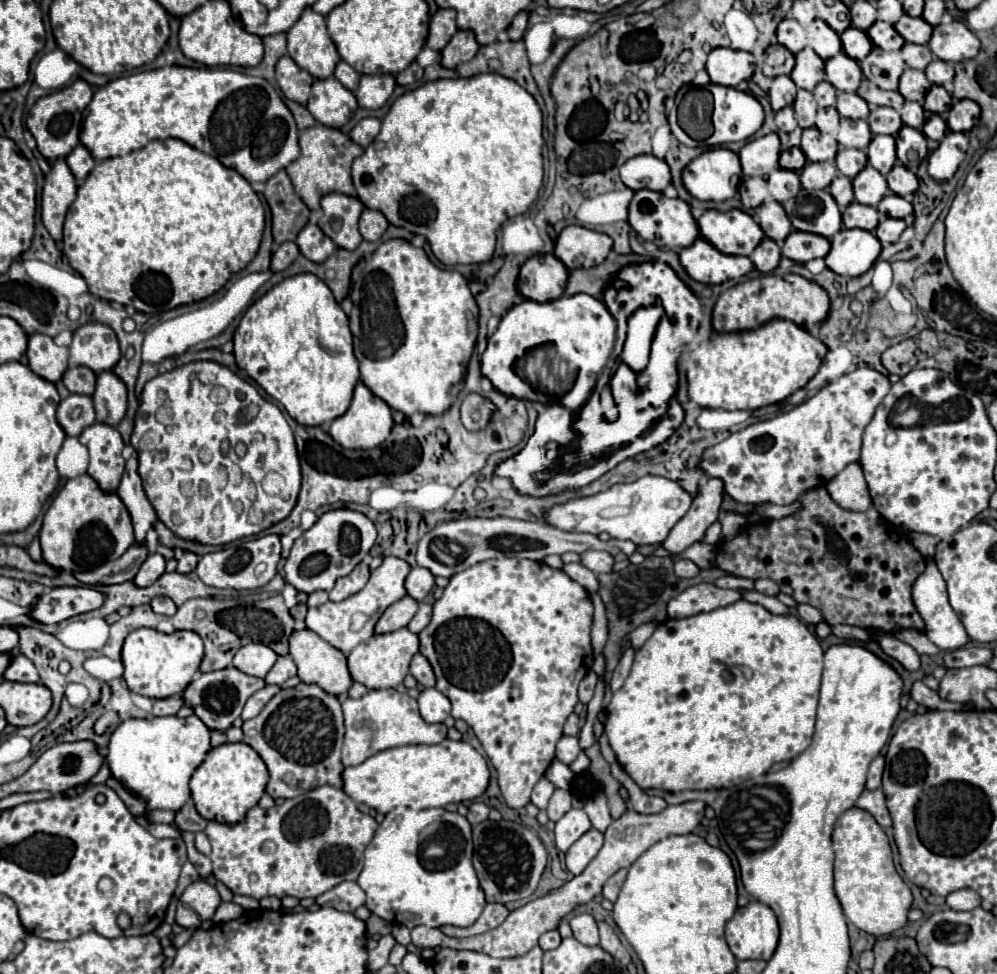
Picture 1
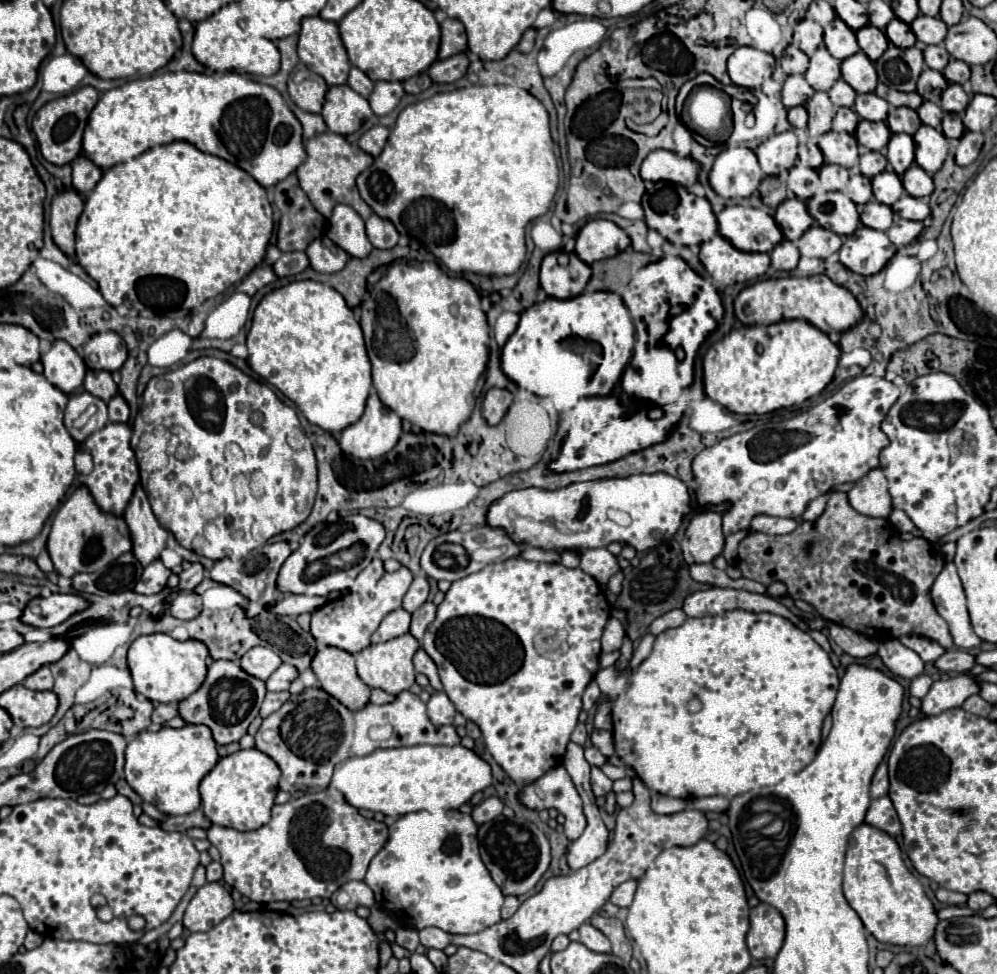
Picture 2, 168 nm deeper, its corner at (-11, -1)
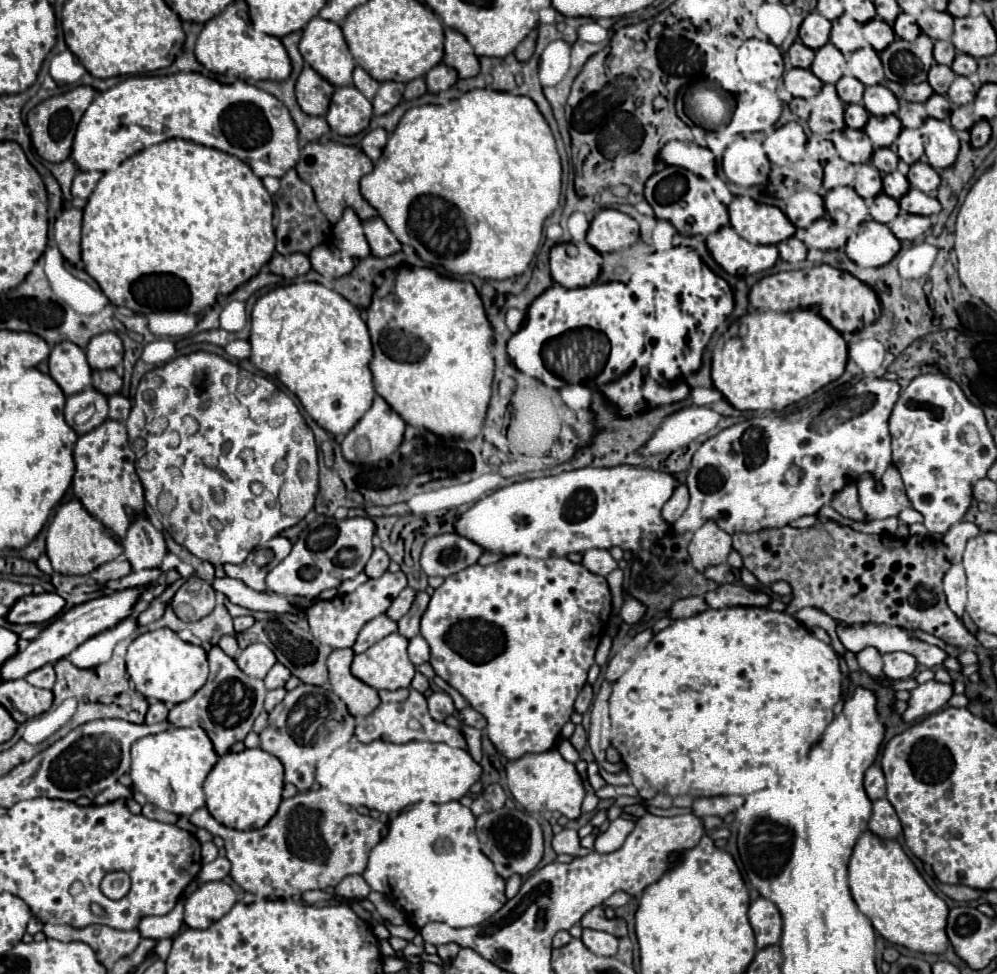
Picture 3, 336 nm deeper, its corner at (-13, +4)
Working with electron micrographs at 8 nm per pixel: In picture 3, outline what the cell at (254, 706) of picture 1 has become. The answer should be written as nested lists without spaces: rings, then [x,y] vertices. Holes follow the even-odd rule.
[[[284,688],[270,690],[270,692],[266,694],[266,704],[264,704],[264,710],[266,710],[266,712],[270,712],[270,710],[272,710],[276,704],[280,704],[280,702],[282,702],[284,694],[286,694],[286,690],[284,690]]]

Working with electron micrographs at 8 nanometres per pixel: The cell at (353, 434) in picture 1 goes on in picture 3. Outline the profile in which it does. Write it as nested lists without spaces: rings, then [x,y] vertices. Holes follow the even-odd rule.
[[[376,396],[370,410],[362,416],[362,420],[346,434],[344,442],[342,442],[342,454],[348,462],[354,462],[354,464],[372,464],[372,462],[378,462],[386,456],[390,456],[404,440],[404,428],[406,428],[406,422],[380,398]]]

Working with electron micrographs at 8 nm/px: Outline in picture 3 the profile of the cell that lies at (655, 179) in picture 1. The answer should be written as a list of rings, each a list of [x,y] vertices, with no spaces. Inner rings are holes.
[[[672,140],[662,148],[660,160],[672,166],[682,166],[686,170],[692,170],[694,174],[704,178],[716,174],[714,154],[708,148],[700,148],[694,144]]]

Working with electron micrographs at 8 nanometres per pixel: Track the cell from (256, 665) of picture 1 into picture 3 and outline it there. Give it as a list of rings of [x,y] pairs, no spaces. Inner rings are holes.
[[[250,644],[242,650],[242,654],[236,658],[236,664],[240,670],[254,678],[264,678],[268,670],[276,664],[274,652],[264,644]]]

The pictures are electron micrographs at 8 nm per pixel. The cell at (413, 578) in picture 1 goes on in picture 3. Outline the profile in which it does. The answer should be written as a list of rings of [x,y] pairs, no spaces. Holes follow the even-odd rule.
[[[404,588],[404,590],[398,594],[398,598],[392,602],[392,606],[386,610],[386,616],[388,616],[390,620],[398,622],[398,620],[410,610],[414,596],[416,596],[416,590],[412,590],[412,588]]]

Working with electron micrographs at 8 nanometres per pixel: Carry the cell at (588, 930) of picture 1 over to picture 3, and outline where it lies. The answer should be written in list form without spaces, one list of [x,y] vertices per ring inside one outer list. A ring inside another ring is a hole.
[[[584,928],[580,940],[584,942],[584,946],[586,946],[588,950],[592,950],[592,952],[598,954],[598,956],[616,956],[618,938],[612,936],[612,934],[608,934],[608,932]]]

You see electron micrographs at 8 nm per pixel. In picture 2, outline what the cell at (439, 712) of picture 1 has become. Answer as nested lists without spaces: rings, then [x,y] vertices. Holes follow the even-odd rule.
[[[438,691],[428,701],[428,717],[434,725],[452,725],[452,719],[456,715],[454,703],[448,699],[444,691]]]

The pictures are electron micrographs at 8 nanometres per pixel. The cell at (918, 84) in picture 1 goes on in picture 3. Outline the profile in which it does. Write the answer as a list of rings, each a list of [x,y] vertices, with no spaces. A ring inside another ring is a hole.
[[[934,64],[928,72],[928,82],[930,82],[930,86],[934,88],[936,94],[946,94],[952,80],[954,80],[954,72],[948,66],[942,66],[942,64]]]

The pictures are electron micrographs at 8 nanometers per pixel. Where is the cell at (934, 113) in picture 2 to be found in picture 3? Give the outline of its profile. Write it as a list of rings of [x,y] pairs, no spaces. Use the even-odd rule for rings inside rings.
[[[934,94],[930,96],[930,100],[926,102],[926,110],[932,118],[938,118],[938,120],[950,120],[950,112],[952,112],[952,102],[942,96],[942,94]]]

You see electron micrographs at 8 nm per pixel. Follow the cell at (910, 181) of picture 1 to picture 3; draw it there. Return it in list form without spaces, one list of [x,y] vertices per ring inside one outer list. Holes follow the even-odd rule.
[[[918,160],[916,164],[910,166],[908,180],[910,180],[910,184],[914,184],[918,190],[922,190],[926,194],[932,194],[940,186],[938,172],[924,160]]]

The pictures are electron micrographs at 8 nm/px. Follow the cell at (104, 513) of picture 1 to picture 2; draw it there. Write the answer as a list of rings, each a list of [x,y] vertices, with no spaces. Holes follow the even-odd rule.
[[[80,485],[62,505],[60,509],[56,511],[54,519],[52,519],[52,529],[50,529],[50,535],[48,535],[48,553],[54,561],[54,567],[60,575],[64,577],[72,577],[76,573],[82,573],[82,571],[98,571],[102,567],[106,567],[108,563],[116,561],[120,555],[132,551],[132,537],[128,535],[128,525],[124,521],[124,517],[116,517],[112,513],[106,513],[102,511],[94,497],[90,495],[88,487],[86,485]]]

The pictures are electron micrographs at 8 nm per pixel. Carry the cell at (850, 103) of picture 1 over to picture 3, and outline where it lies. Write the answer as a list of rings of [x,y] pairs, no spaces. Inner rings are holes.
[[[884,84],[868,86],[864,90],[864,106],[868,112],[878,114],[878,116],[896,114],[898,112],[898,98],[894,98],[894,94]]]

